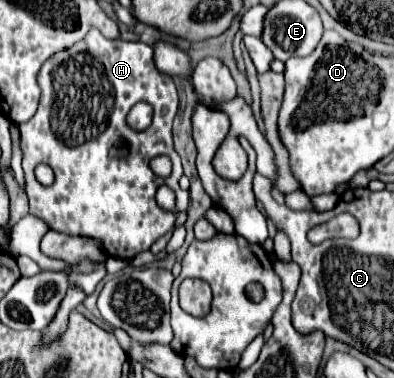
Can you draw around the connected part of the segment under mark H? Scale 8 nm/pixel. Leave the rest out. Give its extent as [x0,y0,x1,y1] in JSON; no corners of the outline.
[19,29,189,261]

